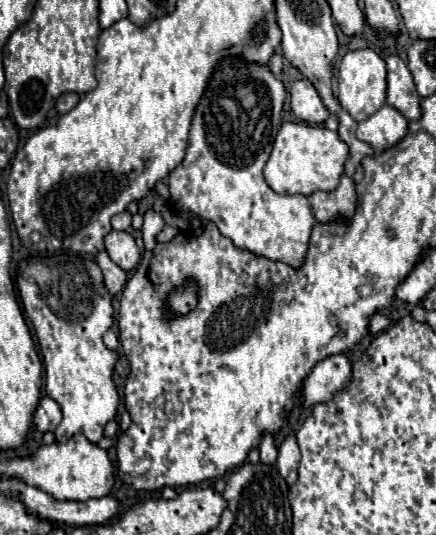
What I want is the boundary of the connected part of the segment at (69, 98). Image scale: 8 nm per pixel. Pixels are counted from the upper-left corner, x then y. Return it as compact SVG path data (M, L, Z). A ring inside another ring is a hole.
M62 94L62 96L56 100L56 110L58 110L60 114L66 114L66 112L70 112L76 104L78 104L78 96L76 96L76 94Z

